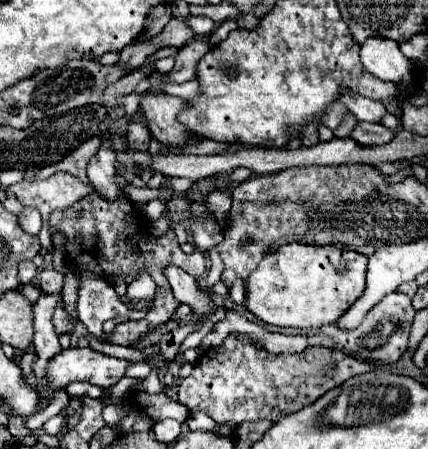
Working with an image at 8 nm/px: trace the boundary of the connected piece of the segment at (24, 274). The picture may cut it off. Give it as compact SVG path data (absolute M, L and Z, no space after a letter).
M21 261L19 263L19 279L21 283L31 283L37 277L37 267L33 261Z

